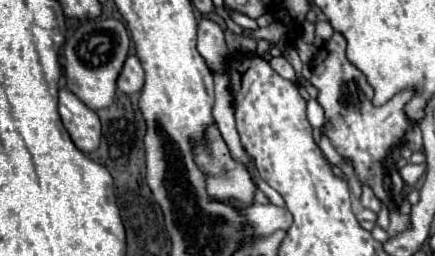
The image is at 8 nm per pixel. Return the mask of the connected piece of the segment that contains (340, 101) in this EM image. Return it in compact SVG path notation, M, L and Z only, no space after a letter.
M335 32L317 52L313 60L313 76L311 84L319 88L317 102L325 110L325 128L327 138L333 148L341 156L352 161L353 169L362 184L369 184L381 202L387 202L391 212L391 224L387 234L399 234L409 226L409 216L403 216L393 202L389 202L389 192L383 186L384 176L387 173L385 159L395 148L403 144L403 136L411 128L411 120L405 116L405 104L415 96L415 90L405 88L395 94L387 104L373 106L373 88L367 82L365 74L355 68L345 56L345 38Z

